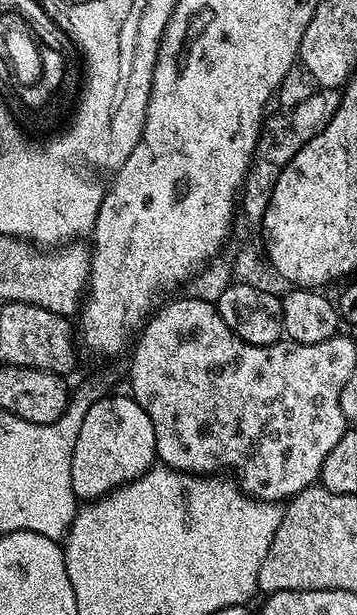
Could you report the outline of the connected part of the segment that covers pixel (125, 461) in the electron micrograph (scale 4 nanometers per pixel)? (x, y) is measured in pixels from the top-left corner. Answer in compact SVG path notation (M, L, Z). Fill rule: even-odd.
M105 395L89 411L81 422L77 443L73 447L71 478L73 491L80 502L95 501L114 489L136 481L141 474L156 464L155 432L149 415L136 402L134 397L111 397Z

